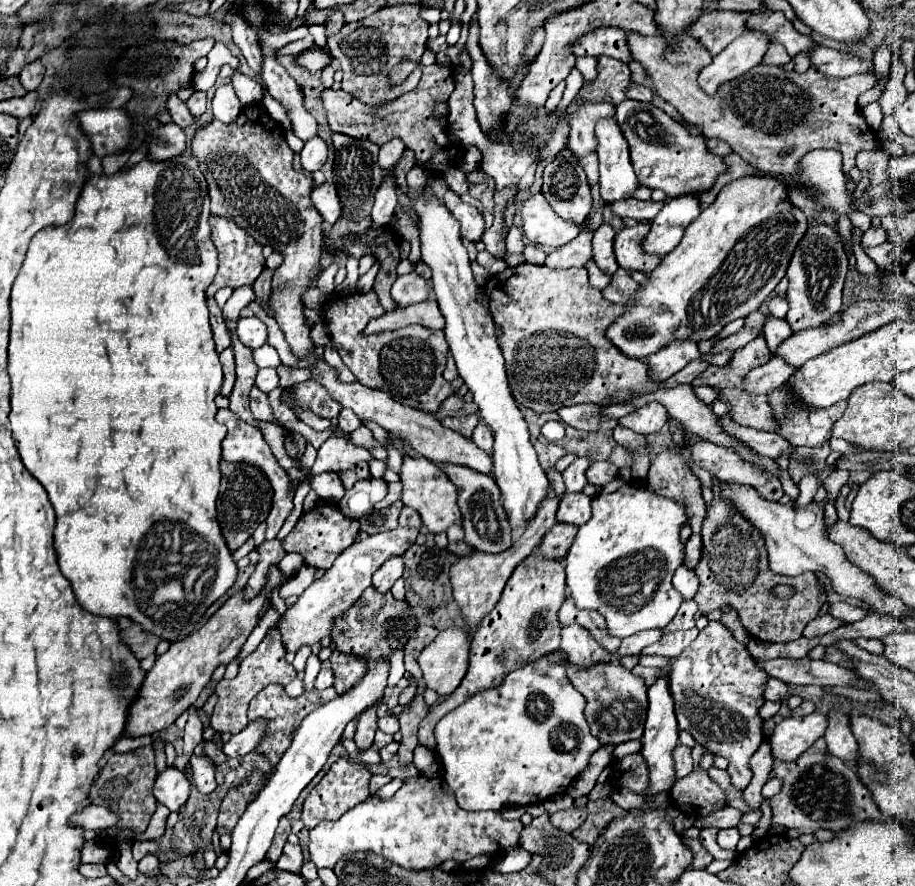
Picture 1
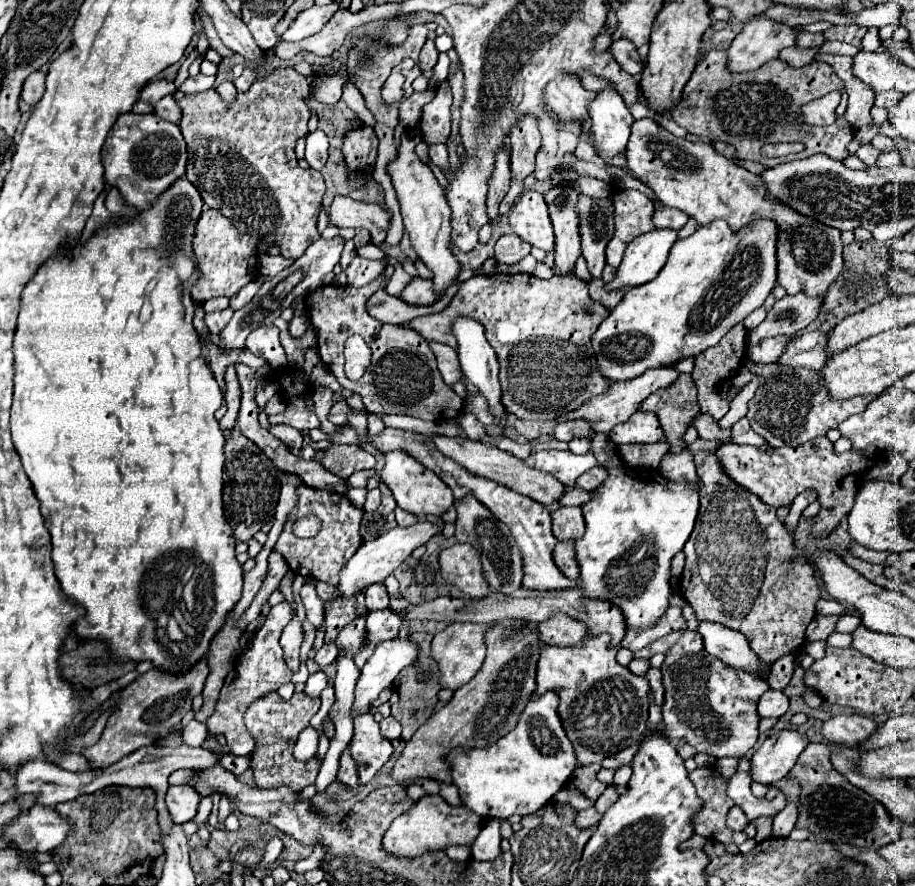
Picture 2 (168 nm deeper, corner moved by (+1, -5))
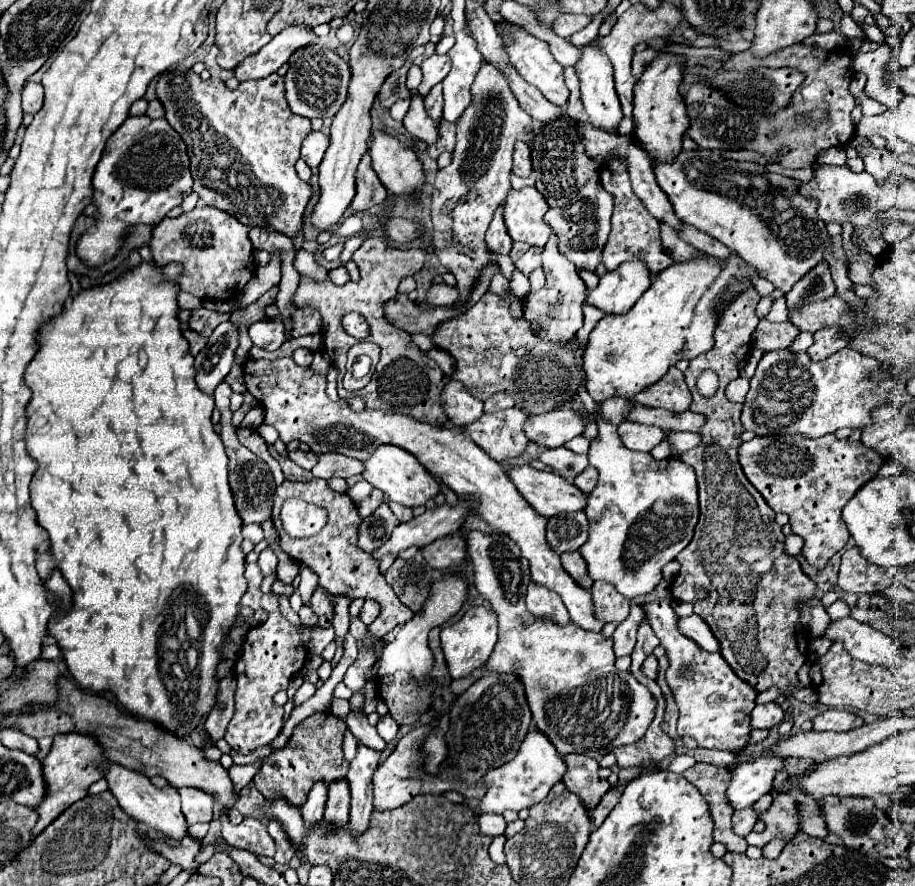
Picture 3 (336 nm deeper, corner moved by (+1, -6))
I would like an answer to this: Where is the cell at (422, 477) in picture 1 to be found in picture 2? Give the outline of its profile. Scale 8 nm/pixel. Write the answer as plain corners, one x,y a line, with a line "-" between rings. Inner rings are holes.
393,450
393,452
387,452
385,454
385,468
381,472
381,480
391,488
395,500
397,500
397,506
423,518
423,516
441,516
445,514
455,498
451,494
451,488
431,470
427,470
425,466
419,466
417,460
413,460
411,456
407,456
405,452
401,450

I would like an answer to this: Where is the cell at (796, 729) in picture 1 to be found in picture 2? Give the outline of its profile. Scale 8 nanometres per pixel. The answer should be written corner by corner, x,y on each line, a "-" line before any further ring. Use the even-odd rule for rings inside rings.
781,730
769,736
763,746
751,756
751,778
763,784
773,784
785,778
807,744
807,734
799,730

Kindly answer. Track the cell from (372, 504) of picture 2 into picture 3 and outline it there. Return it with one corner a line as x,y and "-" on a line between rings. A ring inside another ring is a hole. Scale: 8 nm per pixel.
373,489
371,491
371,495
367,497
367,499
363,499
363,501
359,501
357,503
357,509
359,509
359,515
361,517
367,517
367,515
371,515
381,503
383,503
383,499
385,499
385,495
381,493
381,491
377,491
377,489

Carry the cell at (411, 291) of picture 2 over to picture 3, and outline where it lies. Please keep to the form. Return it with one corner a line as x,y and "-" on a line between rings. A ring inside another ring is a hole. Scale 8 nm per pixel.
433,285
429,291
427,291
427,299
429,299
429,305
433,307
451,307
459,301
459,291
451,285

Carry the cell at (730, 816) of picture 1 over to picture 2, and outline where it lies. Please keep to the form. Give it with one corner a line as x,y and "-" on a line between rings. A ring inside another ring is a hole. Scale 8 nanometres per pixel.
733,806
731,810
729,810
729,814
727,814
727,828
729,830
733,830
733,832
739,832
739,830
743,830
745,826
747,826
747,816
743,814
743,810
739,808
739,806

